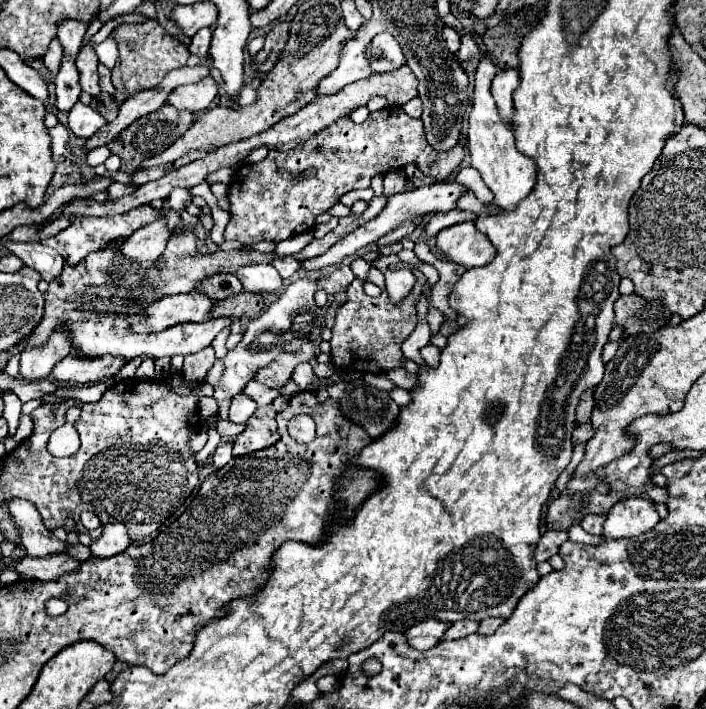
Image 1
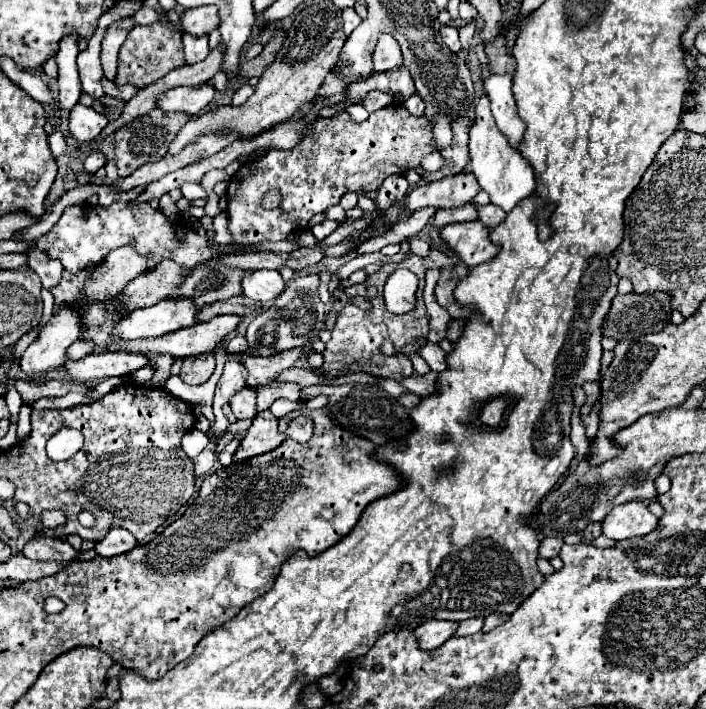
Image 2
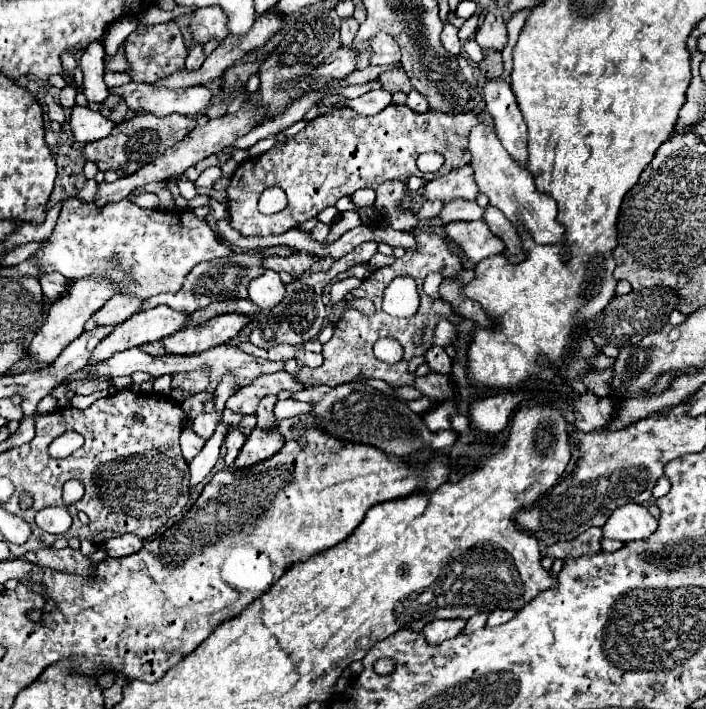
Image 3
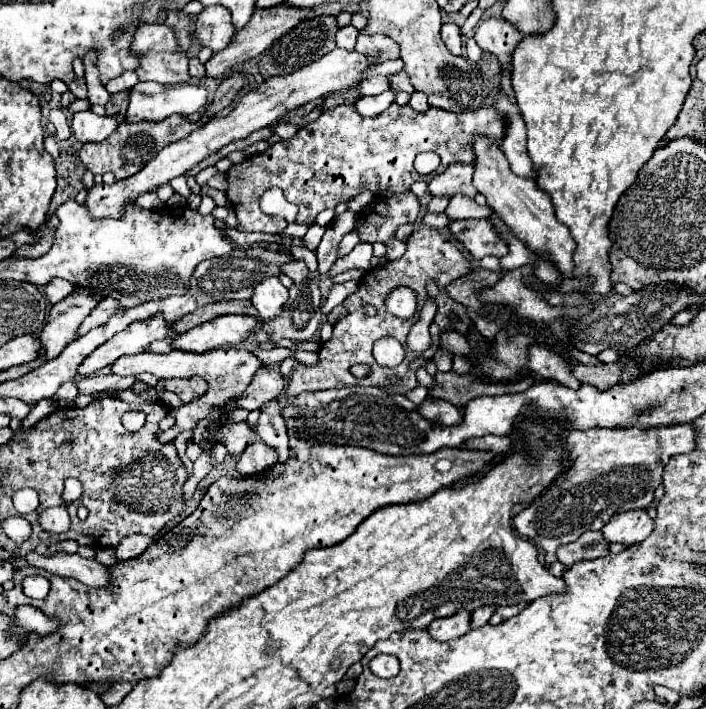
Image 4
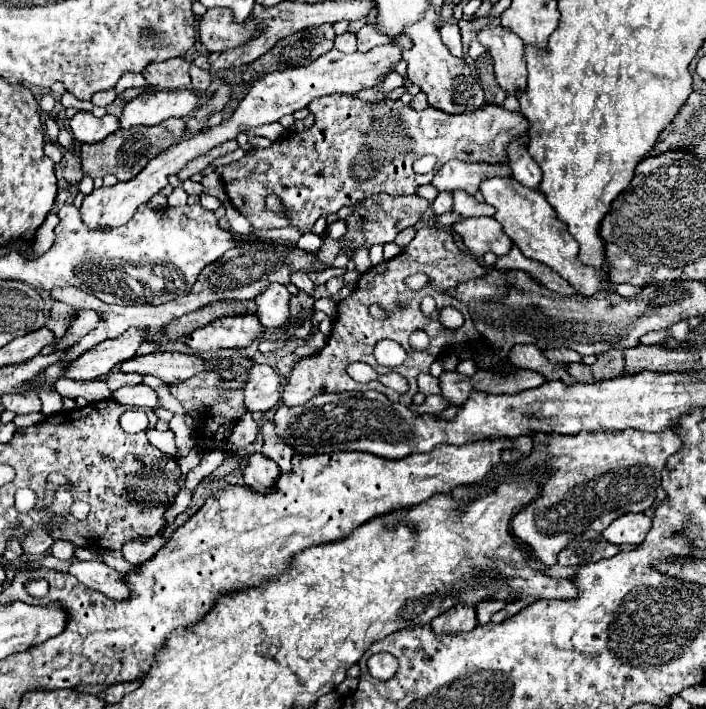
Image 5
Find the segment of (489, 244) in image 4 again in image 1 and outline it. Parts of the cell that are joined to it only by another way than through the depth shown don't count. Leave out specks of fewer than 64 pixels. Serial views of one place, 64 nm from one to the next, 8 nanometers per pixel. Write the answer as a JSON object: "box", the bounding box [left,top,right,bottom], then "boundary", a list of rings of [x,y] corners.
{"box":[436,222,496,268],"boundary":[[[464,222],[464,224],[454,224],[450,228],[444,228],[436,236],[438,248],[442,254],[466,268],[476,268],[488,264],[496,256],[496,248],[484,236],[474,222]]]}

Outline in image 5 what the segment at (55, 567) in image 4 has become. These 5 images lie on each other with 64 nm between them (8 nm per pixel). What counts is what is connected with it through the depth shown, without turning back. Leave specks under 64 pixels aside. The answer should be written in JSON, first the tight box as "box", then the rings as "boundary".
{"box":[70,560,128,600],"boundary":[[[78,560],[72,564],[70,572],[72,572],[72,576],[78,578],[78,582],[88,586],[90,590],[96,590],[96,592],[108,596],[110,600],[128,598],[128,586],[124,584],[122,574],[98,560],[90,560],[90,562]]]}

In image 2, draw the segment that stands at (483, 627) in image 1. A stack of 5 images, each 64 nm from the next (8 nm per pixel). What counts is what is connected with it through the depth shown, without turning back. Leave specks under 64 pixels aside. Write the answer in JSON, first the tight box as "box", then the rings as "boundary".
{"box":[484,612,510,632],"boundary":[[[496,612],[496,614],[490,614],[486,620],[484,620],[484,632],[490,632],[492,628],[496,628],[496,626],[500,626],[502,622],[506,622],[510,616],[508,614],[500,614],[500,612]]]}

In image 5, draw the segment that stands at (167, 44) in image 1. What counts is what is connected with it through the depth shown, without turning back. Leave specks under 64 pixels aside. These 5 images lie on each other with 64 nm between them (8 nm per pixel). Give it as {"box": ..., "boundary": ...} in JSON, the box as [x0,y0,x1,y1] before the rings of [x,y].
{"box":[142,58,190,90],"boundary":[[[184,58],[154,62],[146,66],[142,76],[158,90],[184,90],[190,86],[190,62]]]}

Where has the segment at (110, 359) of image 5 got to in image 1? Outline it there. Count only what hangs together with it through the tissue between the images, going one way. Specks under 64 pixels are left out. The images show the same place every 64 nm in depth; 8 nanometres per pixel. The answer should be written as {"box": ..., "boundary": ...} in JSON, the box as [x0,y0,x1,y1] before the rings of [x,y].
{"box":[130,292,214,332],"boundary":[[[188,292],[166,296],[162,300],[152,302],[142,314],[142,320],[130,326],[130,332],[160,332],[174,324],[184,322],[204,322],[214,306],[214,300],[204,296],[202,292]]]}

